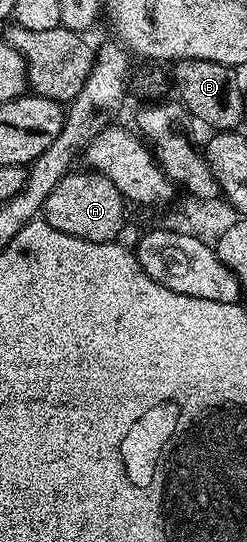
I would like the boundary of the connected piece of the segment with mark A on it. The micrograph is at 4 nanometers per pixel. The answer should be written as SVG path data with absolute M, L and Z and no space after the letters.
M89 168L78 169L71 169L69 174L62 177L60 184L52 188L48 200L42 206L44 220L52 224L52 228L80 240L113 242L119 237L118 233L126 222L128 203L116 188L116 184L108 180L108 176Z

